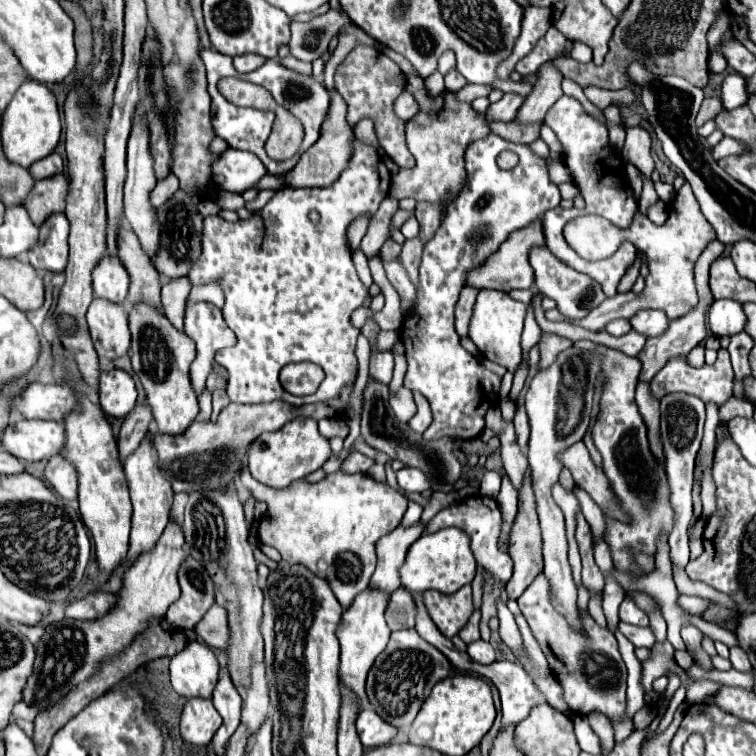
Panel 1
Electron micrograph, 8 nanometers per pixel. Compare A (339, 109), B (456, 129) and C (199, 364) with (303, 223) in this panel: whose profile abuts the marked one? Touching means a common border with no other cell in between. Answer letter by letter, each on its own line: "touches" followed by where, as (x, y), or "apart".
A: touches (321, 186)
B: touches (390, 185)
C: touches (231, 331)

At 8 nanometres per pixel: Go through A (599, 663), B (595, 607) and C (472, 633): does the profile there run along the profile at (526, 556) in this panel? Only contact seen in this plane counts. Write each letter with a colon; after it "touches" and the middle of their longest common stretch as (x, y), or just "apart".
A: touches (529, 584)
B: apart
C: apart

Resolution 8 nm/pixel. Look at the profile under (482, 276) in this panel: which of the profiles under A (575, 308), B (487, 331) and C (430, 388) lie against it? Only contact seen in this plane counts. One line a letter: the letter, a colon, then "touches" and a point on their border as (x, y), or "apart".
A: touches (531, 264)
B: touches (494, 289)
C: touches (497, 248)

